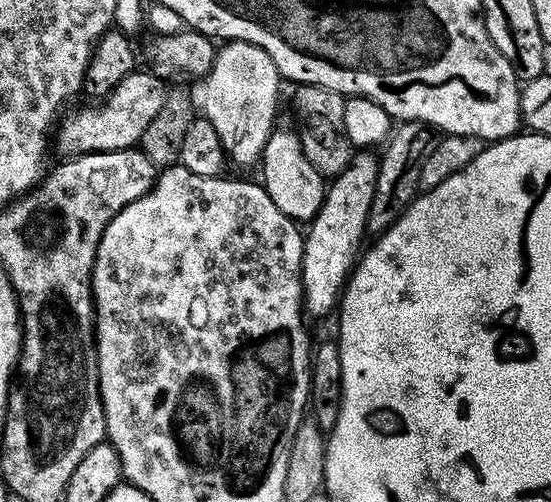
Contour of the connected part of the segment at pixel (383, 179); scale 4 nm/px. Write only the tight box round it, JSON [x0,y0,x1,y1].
[368,122,439,236]

